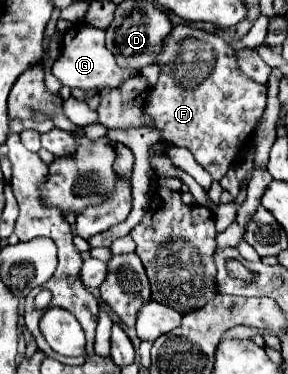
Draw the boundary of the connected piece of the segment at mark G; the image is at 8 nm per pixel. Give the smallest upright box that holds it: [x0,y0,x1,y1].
[52,23,138,91]

